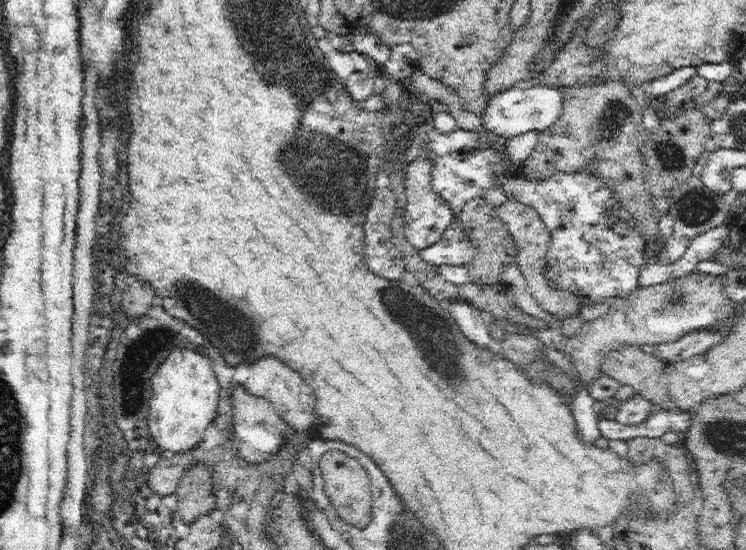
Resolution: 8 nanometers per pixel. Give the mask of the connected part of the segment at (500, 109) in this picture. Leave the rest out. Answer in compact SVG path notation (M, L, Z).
M520 82L508 87L504 93L498 94L496 98L488 101L488 110L481 117L482 125L492 131L494 135L504 138L512 138L530 130L544 132L559 120L562 110L563 93L549 83Z

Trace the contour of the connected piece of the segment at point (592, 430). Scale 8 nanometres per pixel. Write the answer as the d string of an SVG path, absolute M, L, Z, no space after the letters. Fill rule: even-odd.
M580 385L573 394L571 409L574 419L576 419L577 428L580 438L584 442L593 443L601 438L601 433L598 427L600 418L596 416L594 411L594 398L590 396L588 389Z

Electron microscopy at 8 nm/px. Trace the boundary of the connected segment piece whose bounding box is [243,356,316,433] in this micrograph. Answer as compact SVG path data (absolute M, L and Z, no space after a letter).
M262 357L256 363L252 363L249 377L243 385L248 393L267 398L294 433L304 433L315 423L316 395L312 387L299 372L290 369L275 357Z

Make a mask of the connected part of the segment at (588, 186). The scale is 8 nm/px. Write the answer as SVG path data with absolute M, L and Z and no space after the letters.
M419 119L415 120L412 125L412 129L414 129L414 137L412 138L412 143L407 147L407 149L404 152L404 155L406 156L408 162L418 159L423 159L426 157L430 157L432 159L432 172L430 172L430 177L432 177L432 180L430 180L430 183L432 183L432 189L434 189L435 193L438 193L446 203L448 203L448 206L450 209L452 209L452 222L449 224L449 226L442 232L442 236L440 236L440 240L436 242L436 244L432 244L432 246L428 246L428 248L423 248L421 251L419 251L419 255L426 261L431 263L433 266L439 267L441 264L446 265L452 265L452 266L460 266L465 265L466 263L469 263L472 260L472 257L476 254L477 246L474 246L470 241L469 238L464 234L464 231L461 229L459 214L462 210L462 207L464 206L464 203L467 202L468 199L475 199L476 197L482 197L486 190L488 188L500 185L503 188L503 191L508 197L511 197L514 195L518 201L532 206L536 212L538 212L538 215L540 215L540 219L542 219L542 222L544 222L544 225L546 225L546 229L550 231L550 244L548 244L548 250L547 250L547 260L546 260L546 266L548 268L547 272L544 273L544 276L546 277L546 281L549 282L549 286L553 288L554 290L558 290L559 292L572 292L576 297L577 300L579 300L579 304L600 304L600 302L606 302L610 300L611 298L616 297L628 297L632 292L635 292L639 288L639 272L640 269L648 262L652 261L650 256L645 252L645 242L644 239L641 237L640 232L638 229L623 220L616 220L614 224L609 224L609 214L615 213L618 209L622 208L622 204L619 202L617 198L615 198L615 194L613 194L611 186L606 186L606 182L603 182L603 180L598 180L591 170L597 165L597 160L594 160L594 162L590 162L590 170L587 170L587 168L582 168L582 172L572 172L572 174L568 174L567 172L554 172L552 176L548 176L546 180L528 180L527 176L525 175L525 172L523 171L523 165L521 164L514 164L510 157L507 155L507 151L505 150L496 150L494 144L490 144L489 140L485 136L480 136L477 132L474 131L467 131L464 129L457 129L455 131L452 131L451 133L440 133L437 129L434 128L434 125L432 122L430 122L430 119Z

